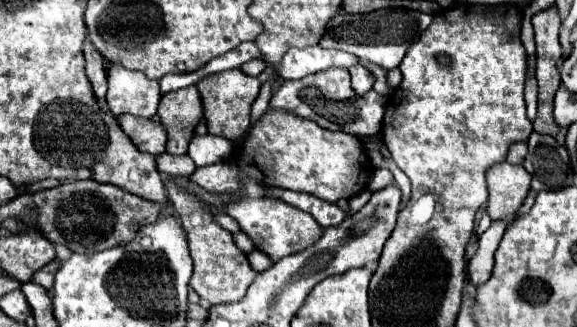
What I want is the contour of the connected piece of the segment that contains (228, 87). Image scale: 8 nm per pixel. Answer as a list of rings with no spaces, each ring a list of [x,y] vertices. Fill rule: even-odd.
[[[240,68],[218,72],[218,74],[202,78],[196,84],[196,88],[198,88],[200,98],[202,98],[208,132],[214,134],[214,136],[224,136],[228,140],[242,138],[242,134],[250,126],[250,106],[260,92],[260,86],[262,84],[260,84],[258,78],[252,78],[252,76],[244,74]]]

